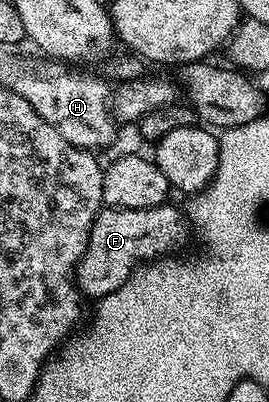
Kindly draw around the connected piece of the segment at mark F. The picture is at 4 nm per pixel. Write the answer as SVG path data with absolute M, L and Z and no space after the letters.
M172 203L155 205L153 209L114 209L104 207L92 218L92 225L88 229L87 248L80 256L74 270L74 284L85 298L99 299L105 297L110 291L114 291L120 284L128 278L137 263L151 258L153 255L160 255L164 249L176 237L176 232L182 225L182 217L176 214L176 209Z

